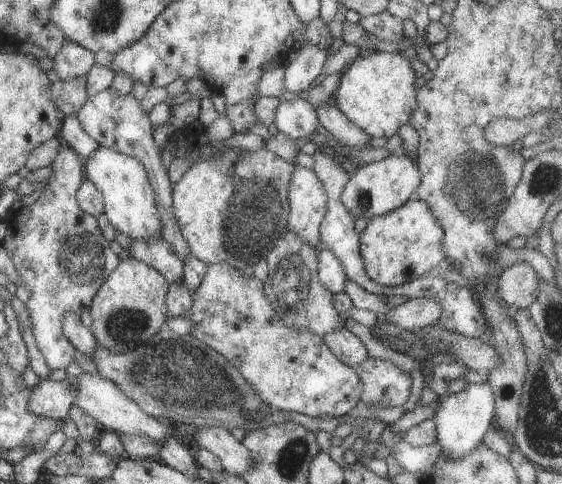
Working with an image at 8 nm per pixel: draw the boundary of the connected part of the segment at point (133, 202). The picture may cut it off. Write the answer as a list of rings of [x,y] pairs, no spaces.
[[[99,145],[97,150],[84,160],[84,175],[86,179],[95,183],[102,193],[104,213],[120,233],[132,240],[149,240],[161,236],[163,227],[155,202],[155,191],[149,182],[144,164],[138,158]]]

